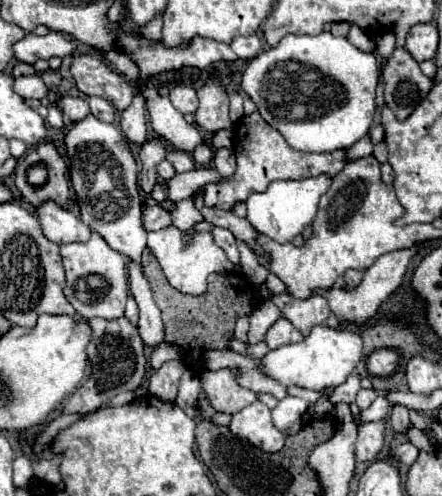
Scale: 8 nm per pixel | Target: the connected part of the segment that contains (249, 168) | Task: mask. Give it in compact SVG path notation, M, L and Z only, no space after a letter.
M258 111L252 115L244 115L236 123L236 173L232 177L222 177L218 183L206 183L202 187L202 197L206 205L214 205L218 209L232 211L238 203L246 201L250 193L264 193L266 187L276 179L306 179L316 175L328 175L334 177L342 171L348 157L344 149L332 151L332 153L302 153L286 145L286 139L278 129L268 125Z

